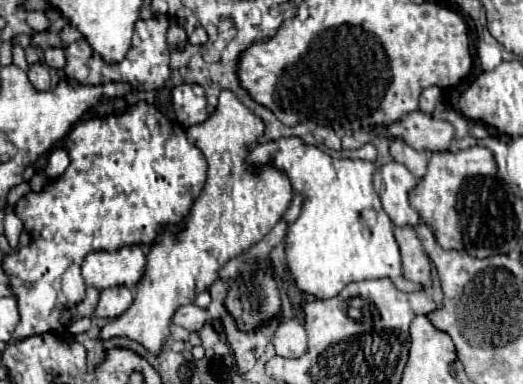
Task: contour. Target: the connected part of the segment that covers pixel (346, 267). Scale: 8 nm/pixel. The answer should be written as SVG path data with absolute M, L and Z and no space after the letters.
M281 137L269 143L255 143L247 155L249 169L273 165L287 175L295 193L303 195L303 207L295 223L287 229L285 257L295 285L317 299L329 299L353 281L389 277L401 291L421 291L423 287L401 273L399 245L393 237L393 223L383 211L373 189L377 165L361 159L335 159L307 145L299 137Z

